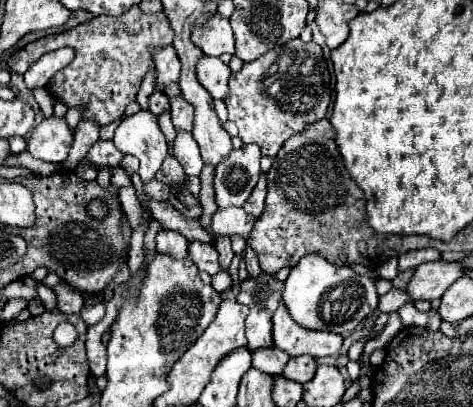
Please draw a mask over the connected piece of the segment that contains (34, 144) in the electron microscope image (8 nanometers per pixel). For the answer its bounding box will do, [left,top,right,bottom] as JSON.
[28,116,74,162]

